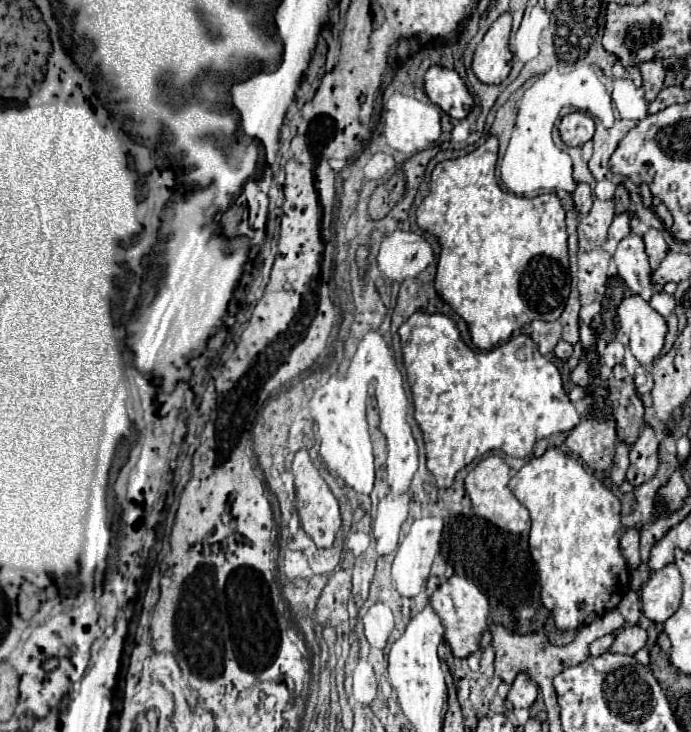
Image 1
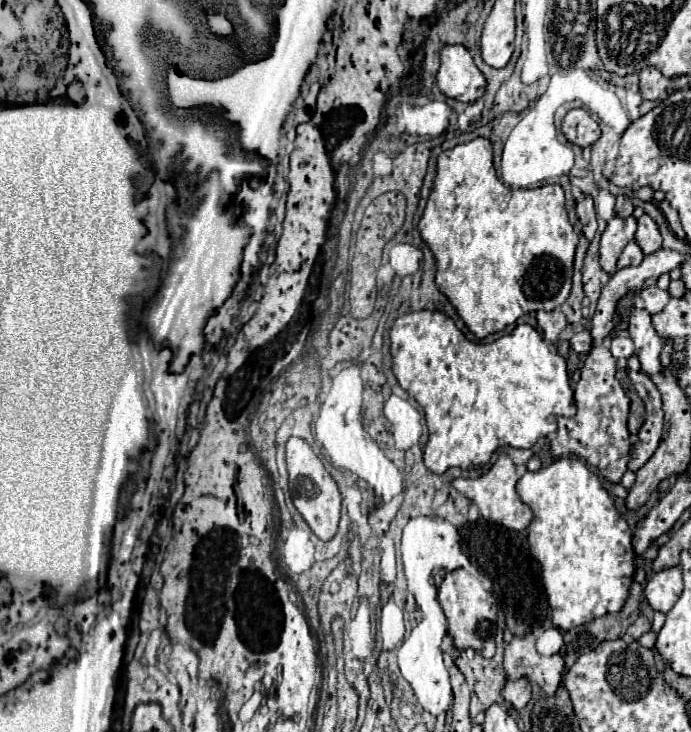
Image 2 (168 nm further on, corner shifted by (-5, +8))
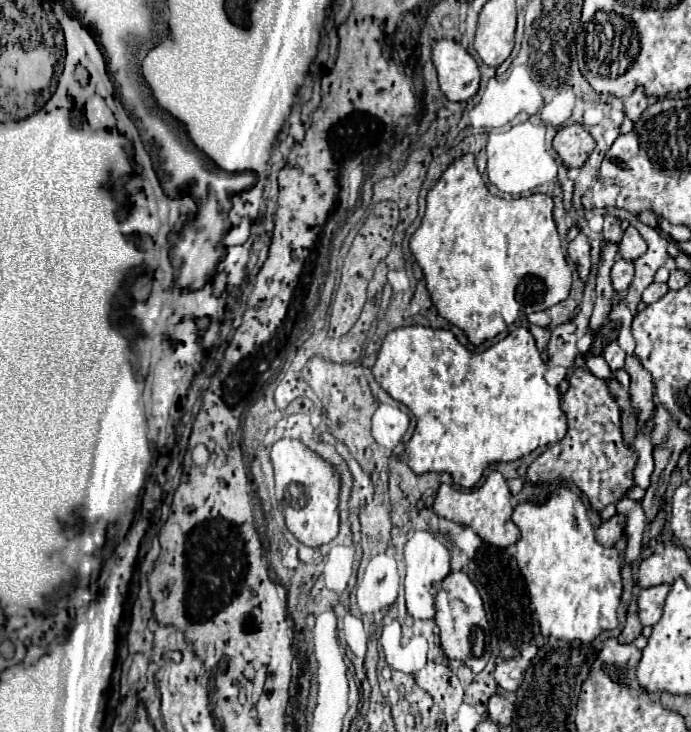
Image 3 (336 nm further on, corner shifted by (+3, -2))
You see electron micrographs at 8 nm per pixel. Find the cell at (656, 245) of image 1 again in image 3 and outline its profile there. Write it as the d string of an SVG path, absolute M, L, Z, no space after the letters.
M628 226L628 230L624 232L624 238L618 244L618 250L620 250L624 260L634 262L636 258L640 258L646 252L646 242L644 242L644 238L638 234L638 230L634 226Z

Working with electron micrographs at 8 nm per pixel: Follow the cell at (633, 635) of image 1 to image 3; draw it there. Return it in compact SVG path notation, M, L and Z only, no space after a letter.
M628 614L628 616L626 616L626 624L624 624L624 628L622 628L620 636L618 636L618 642L622 642L622 644L632 642L640 632L642 632L642 622L640 622L640 618L638 618L636 614Z

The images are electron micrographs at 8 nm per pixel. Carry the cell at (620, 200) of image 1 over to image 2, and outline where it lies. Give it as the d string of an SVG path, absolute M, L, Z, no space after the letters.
M620 194L620 196L616 198L616 214L618 214L620 218L628 218L628 216L632 214L632 210L634 210L632 200L630 200L626 194Z

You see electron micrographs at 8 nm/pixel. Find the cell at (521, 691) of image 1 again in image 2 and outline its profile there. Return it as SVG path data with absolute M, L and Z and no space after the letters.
M526 678L508 680L502 690L502 696L504 696L504 700L510 700L516 710L520 710L528 704L528 700L532 696L532 684Z

